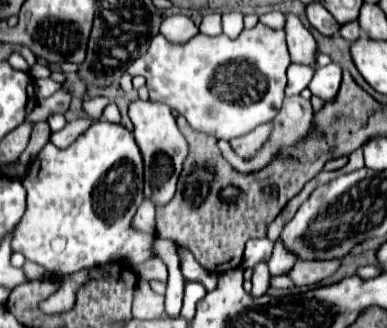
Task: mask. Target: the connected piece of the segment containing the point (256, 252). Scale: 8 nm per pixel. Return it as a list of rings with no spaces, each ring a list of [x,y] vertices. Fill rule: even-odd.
[[[257,238],[257,240],[249,240],[247,248],[245,248],[245,256],[243,256],[243,266],[245,268],[255,268],[255,264],[259,262],[267,262],[273,254],[275,242],[269,238]]]

